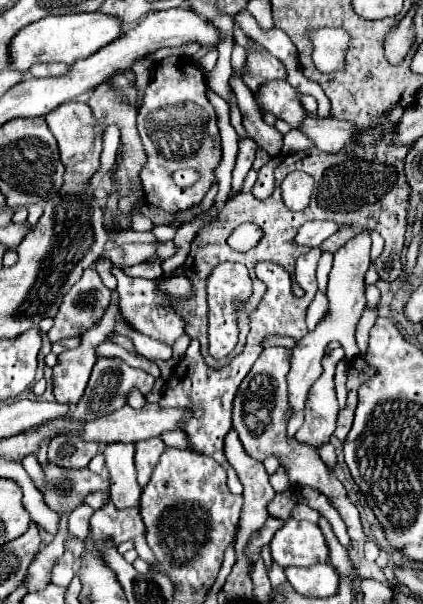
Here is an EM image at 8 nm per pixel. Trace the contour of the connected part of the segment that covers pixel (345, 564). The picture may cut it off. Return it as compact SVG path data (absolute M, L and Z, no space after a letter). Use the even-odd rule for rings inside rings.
M325 518L319 520L319 528L323 530L323 536L325 536L325 540L327 540L329 564L335 566L337 572L341 572L341 574L347 576L347 574L351 572L351 568L353 568L353 566L351 566L351 560L349 560L349 554L347 554L347 548L339 544L337 536L335 536L333 530L331 530L331 524L329 524Z

